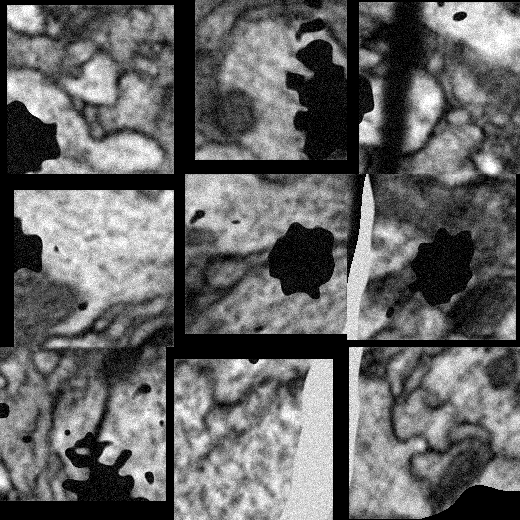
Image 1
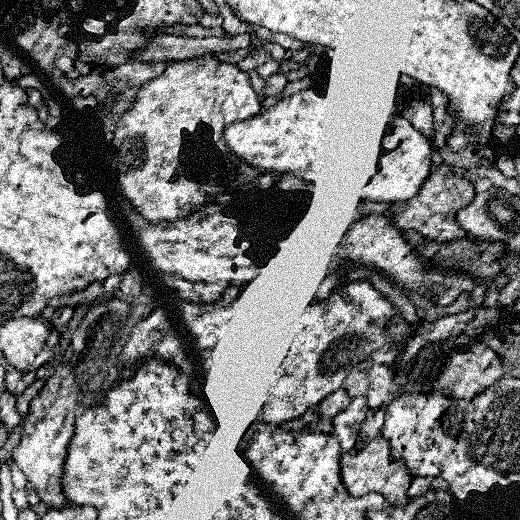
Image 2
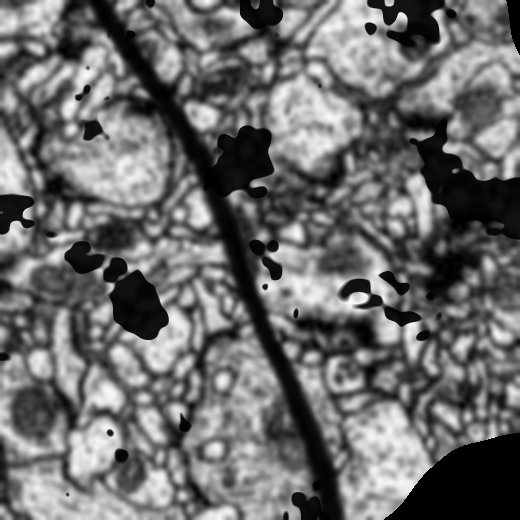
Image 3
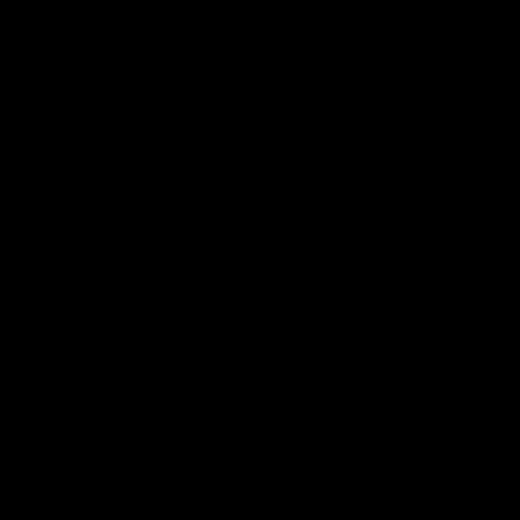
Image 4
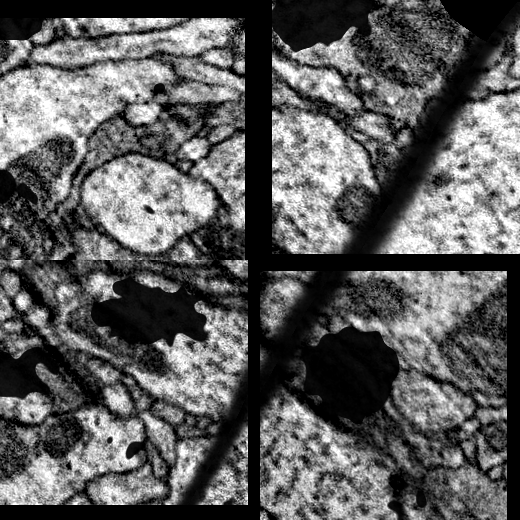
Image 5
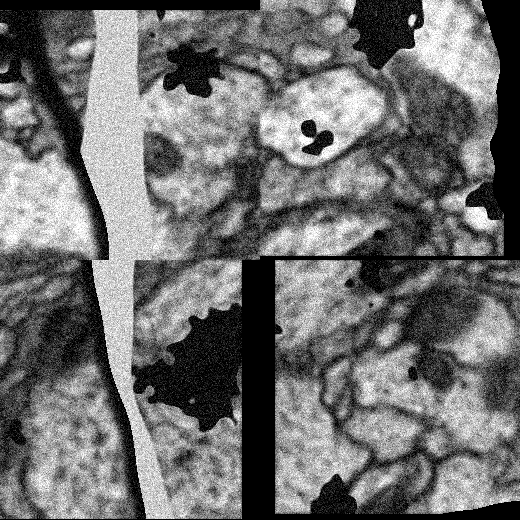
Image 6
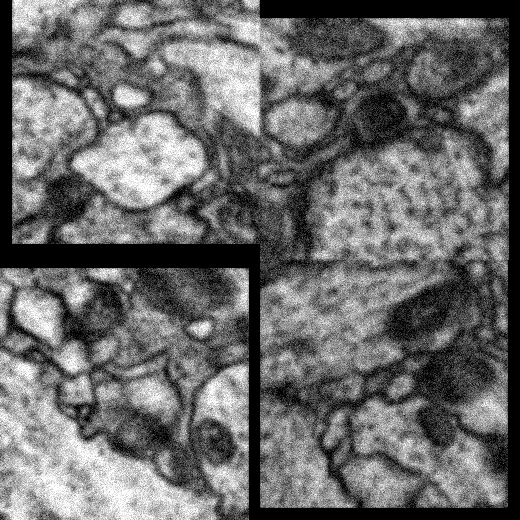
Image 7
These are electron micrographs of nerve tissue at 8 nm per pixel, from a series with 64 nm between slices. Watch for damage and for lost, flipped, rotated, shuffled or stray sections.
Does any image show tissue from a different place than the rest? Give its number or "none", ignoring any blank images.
3

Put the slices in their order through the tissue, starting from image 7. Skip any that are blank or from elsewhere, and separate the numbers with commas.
7, 6, 5, 1, 2

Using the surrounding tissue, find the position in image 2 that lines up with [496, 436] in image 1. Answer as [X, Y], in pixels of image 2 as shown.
[459, 488]

